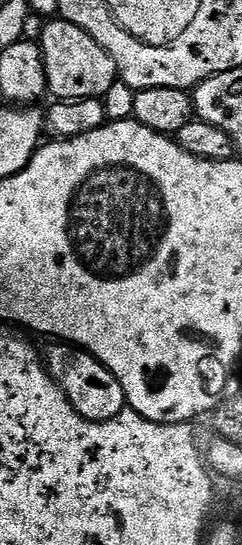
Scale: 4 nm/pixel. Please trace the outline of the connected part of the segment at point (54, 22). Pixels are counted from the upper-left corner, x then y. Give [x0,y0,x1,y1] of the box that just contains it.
[38,18,118,99]

